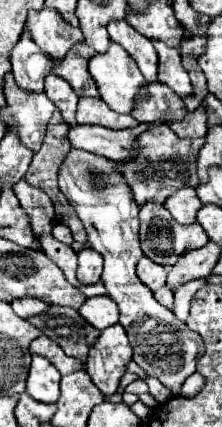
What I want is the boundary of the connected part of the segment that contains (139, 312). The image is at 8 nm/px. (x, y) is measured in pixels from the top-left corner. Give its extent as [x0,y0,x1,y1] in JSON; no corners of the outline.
[58,149,204,397]

